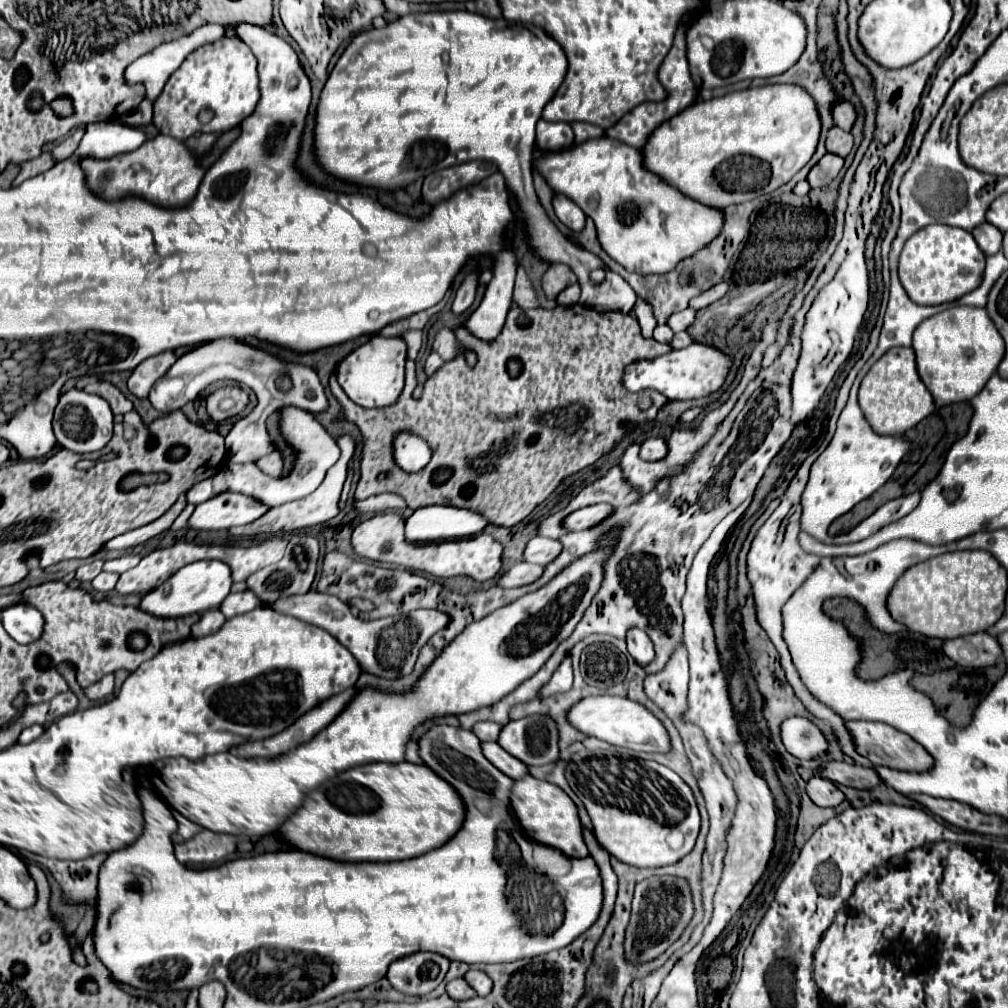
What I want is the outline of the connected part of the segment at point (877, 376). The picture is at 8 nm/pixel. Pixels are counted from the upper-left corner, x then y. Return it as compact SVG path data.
M911 347L889 349L863 377L859 387L859 407L879 435L903 435L907 429L915 427L921 419L935 411L931 393L921 383L915 367L915 353Z

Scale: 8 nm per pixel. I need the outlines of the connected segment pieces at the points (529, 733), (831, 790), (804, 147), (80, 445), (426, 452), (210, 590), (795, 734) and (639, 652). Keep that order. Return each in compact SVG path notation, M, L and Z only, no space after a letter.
M531 715L519 721L509 721L501 729L497 743L515 759L523 759L527 767L539 767L559 759L557 727L549 717Z
M811 777L805 785L805 791L817 807L837 807L845 799L845 795L835 787L835 783L819 777Z
M763 85L709 101L695 101L673 119L661 123L653 135L647 137L641 153L647 171L653 171L671 187L679 187L689 199L697 199L697 203L705 203L707 207L725 209L727 205L745 203L763 193L771 193L787 183L815 153L819 131L821 121L817 107L805 89L797 85Z
M79 389L67 391L65 395L61 395L59 405L55 409L53 433L63 449L75 453L91 453L103 449L113 435L113 413L109 409L109 403L99 395L91 395L87 391L79 391Z
M399 433L395 437L397 443L395 445L395 461L403 471L419 471L421 467L425 467L431 459L431 449L429 445L417 437L417 435L407 435L407 433Z
M195 561L179 569L173 577L169 577L163 585L149 591L141 599L141 609L157 615L157 617L185 617L191 613L203 613L209 609L217 609L231 589L231 571L227 563L221 561Z
M791 717L781 723L781 743L797 759L815 759L827 751L821 731L805 717Z
M633 627L627 631L627 651L631 653L631 657L643 667L649 661L653 661L653 643L649 639L649 635L645 635L645 631Z

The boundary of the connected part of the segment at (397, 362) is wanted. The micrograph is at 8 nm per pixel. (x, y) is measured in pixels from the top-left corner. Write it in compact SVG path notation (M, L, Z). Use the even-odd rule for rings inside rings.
M375 335L365 345L357 347L351 355L347 355L339 367L337 377L339 385L347 393L347 397L367 409L377 407L389 407L393 405L401 391L403 391L403 377L405 377L405 357L407 357L407 345L401 341L401 337L381 337Z

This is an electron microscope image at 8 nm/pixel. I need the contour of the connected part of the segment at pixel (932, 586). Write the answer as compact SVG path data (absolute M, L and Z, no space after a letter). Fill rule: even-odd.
M987 551L945 553L909 567L889 591L887 609L907 629L937 639L955 639L989 629L1001 615L1007 573Z

